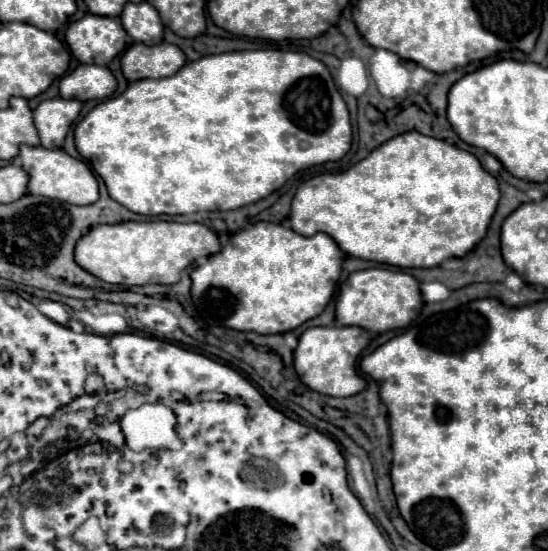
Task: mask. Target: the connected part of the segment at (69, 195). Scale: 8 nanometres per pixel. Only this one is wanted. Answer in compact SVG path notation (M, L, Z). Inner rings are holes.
M22 146L19 148L19 155L22 161L22 168L28 172L28 192L34 196L48 196L56 200L64 200L68 204L94 204L98 200L98 180L94 178L92 170L78 158L72 158L64 150L48 150L44 146Z

